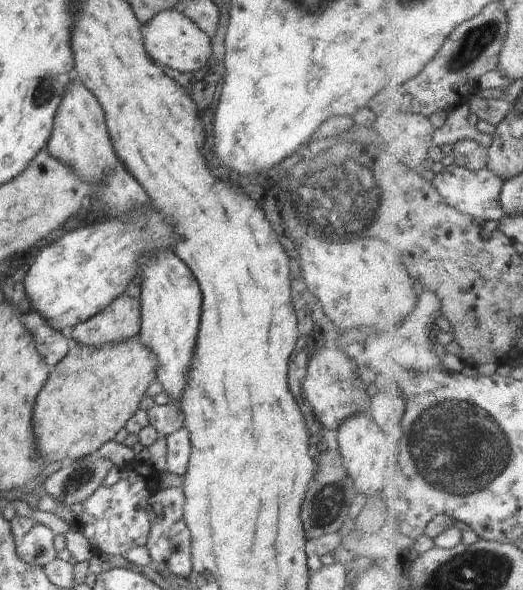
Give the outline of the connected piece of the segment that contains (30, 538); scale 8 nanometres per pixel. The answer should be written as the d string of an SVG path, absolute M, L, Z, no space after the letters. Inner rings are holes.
M37 524L17 543L16 554L29 565L43 568L57 557L53 530Z

